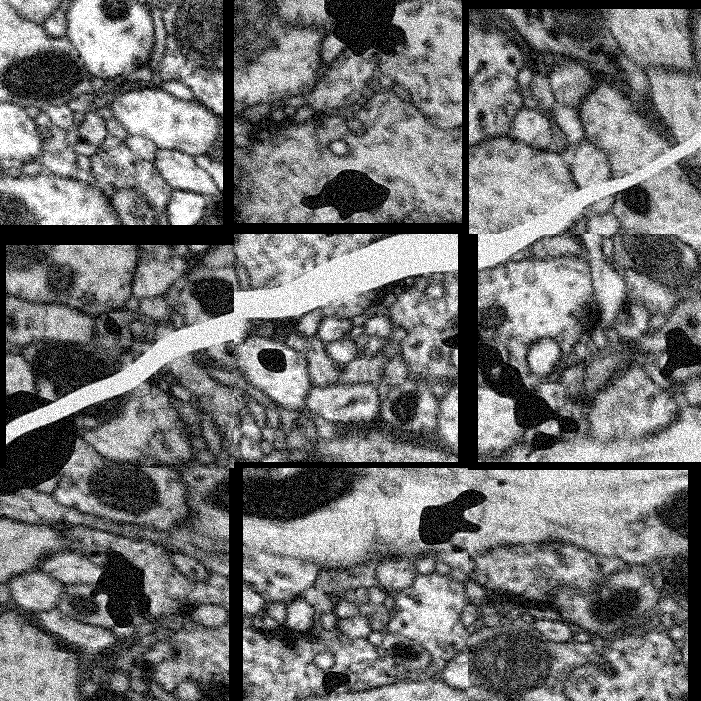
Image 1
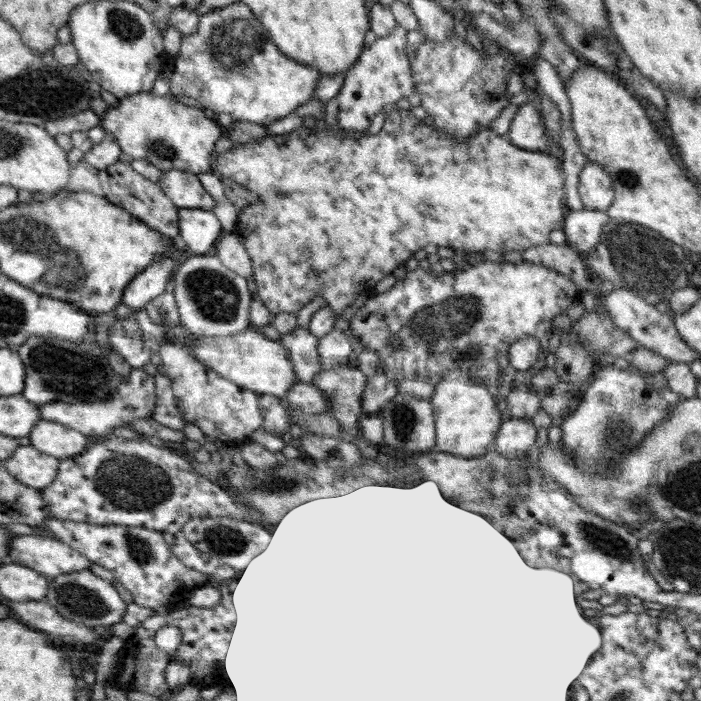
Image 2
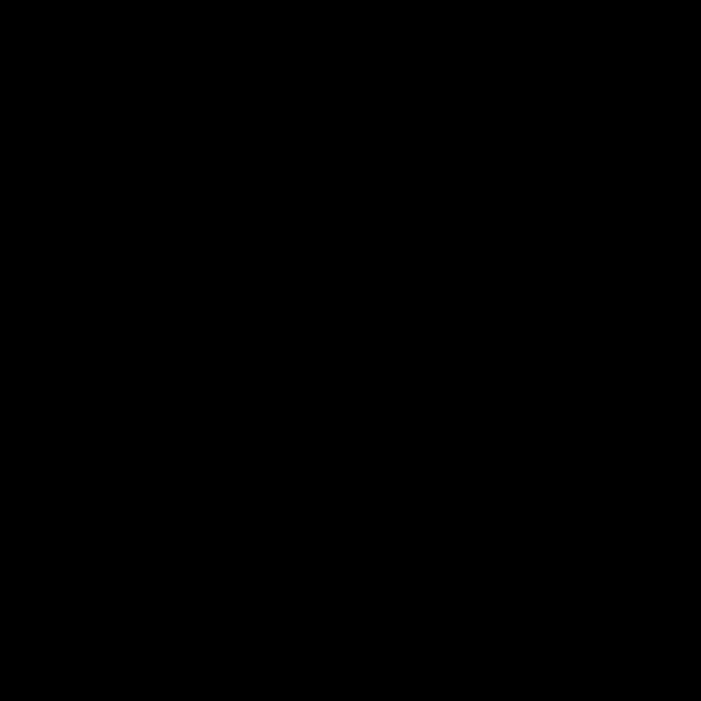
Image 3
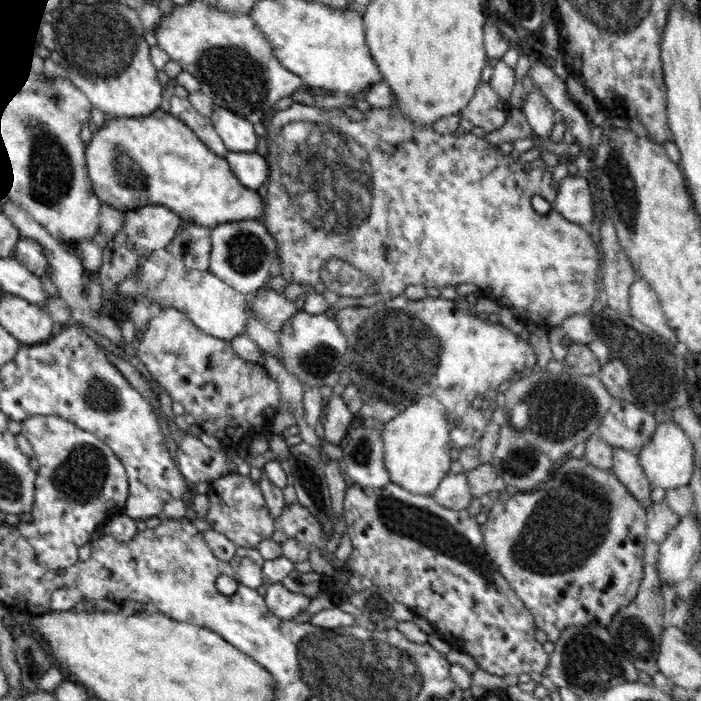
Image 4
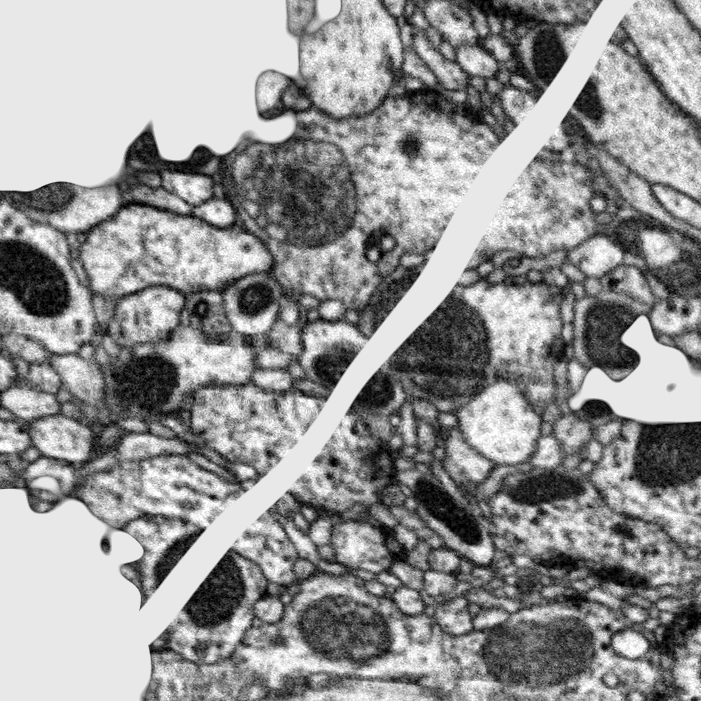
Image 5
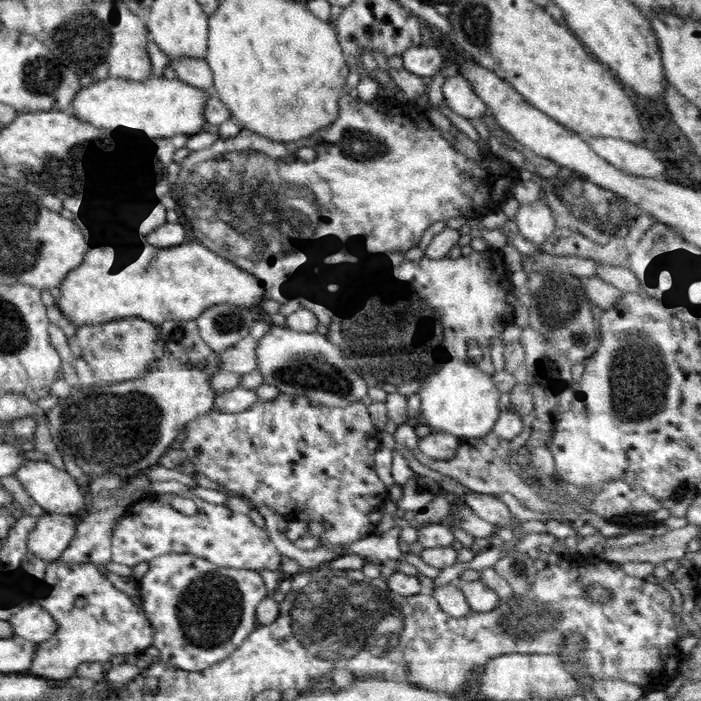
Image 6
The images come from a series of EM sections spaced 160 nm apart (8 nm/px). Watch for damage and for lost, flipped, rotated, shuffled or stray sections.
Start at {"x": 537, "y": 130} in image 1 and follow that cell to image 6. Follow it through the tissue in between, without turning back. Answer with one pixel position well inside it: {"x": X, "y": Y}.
{"x": 459, "y": 94}

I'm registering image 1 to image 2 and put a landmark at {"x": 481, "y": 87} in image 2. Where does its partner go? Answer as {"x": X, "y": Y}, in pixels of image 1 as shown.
{"x": 474, "y": 78}

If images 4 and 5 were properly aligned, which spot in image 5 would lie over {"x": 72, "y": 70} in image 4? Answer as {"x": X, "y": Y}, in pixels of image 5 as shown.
{"x": 23, "y": 197}

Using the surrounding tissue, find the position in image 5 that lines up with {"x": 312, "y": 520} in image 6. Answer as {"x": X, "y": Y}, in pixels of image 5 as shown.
{"x": 324, "y": 524}

